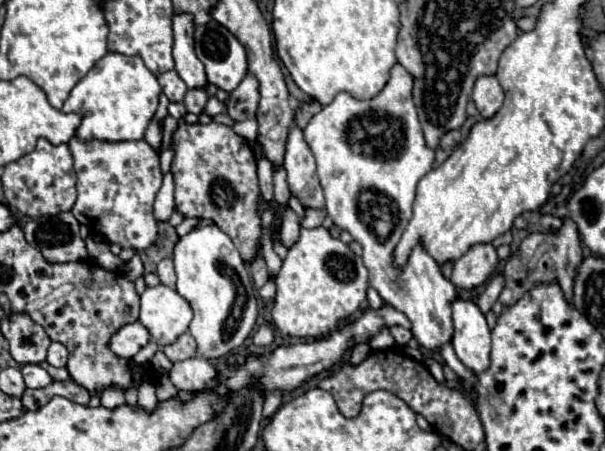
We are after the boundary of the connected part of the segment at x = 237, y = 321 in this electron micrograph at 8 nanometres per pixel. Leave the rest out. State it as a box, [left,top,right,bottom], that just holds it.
[173,225,257,359]

